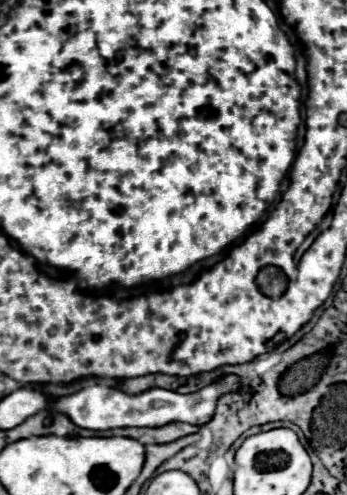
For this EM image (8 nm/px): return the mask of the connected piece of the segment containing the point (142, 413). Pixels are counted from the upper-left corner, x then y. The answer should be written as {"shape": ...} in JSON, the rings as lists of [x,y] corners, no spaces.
{"shape":[[[222,378],[194,394],[178,394],[164,388],[150,388],[142,394],[122,394],[122,390],[106,388],[106,386],[88,386],[72,396],[64,396],[54,400],[54,410],[66,414],[76,426],[88,428],[88,430],[112,430],[112,428],[124,428],[124,426],[166,426],[170,422],[188,422],[202,426],[212,420],[214,408],[216,408],[216,396],[238,388],[238,378]]]}

